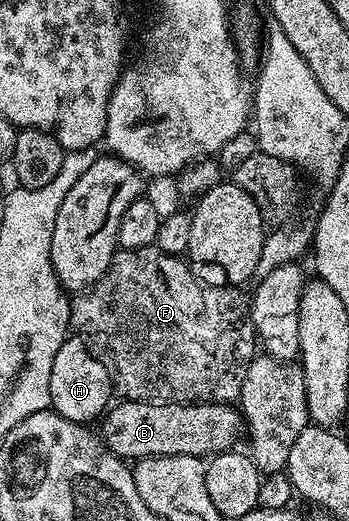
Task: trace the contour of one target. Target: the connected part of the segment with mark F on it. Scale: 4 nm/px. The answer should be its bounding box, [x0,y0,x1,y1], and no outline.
[70,246,258,404]

